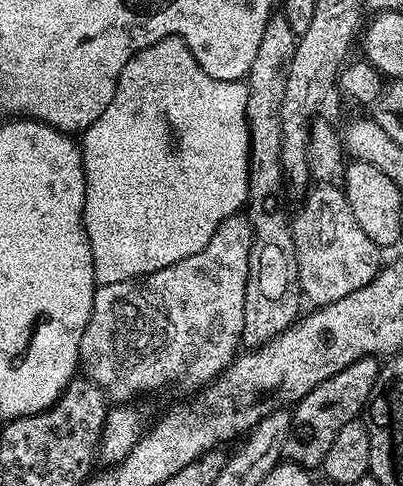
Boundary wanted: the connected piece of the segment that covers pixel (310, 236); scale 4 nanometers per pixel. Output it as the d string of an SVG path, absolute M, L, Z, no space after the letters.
M321 182L307 192L306 198L308 200L305 201L304 208L297 215L293 214L290 219L298 261L300 289L307 302L309 299L312 305L325 307L334 301L342 301L342 297L350 297L350 293L370 285L370 281L380 272L382 251L374 241L370 241L370 237L366 237L366 233L362 233L362 225L354 221L354 213L350 213L348 198L344 196L339 186Z

